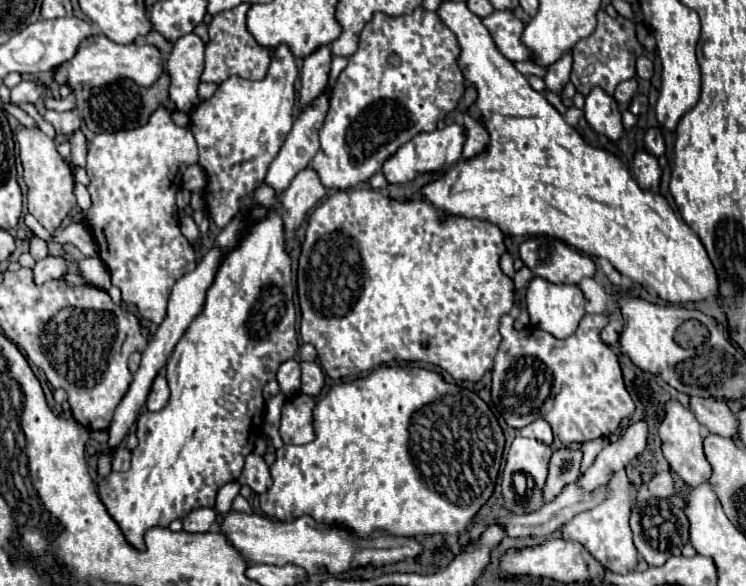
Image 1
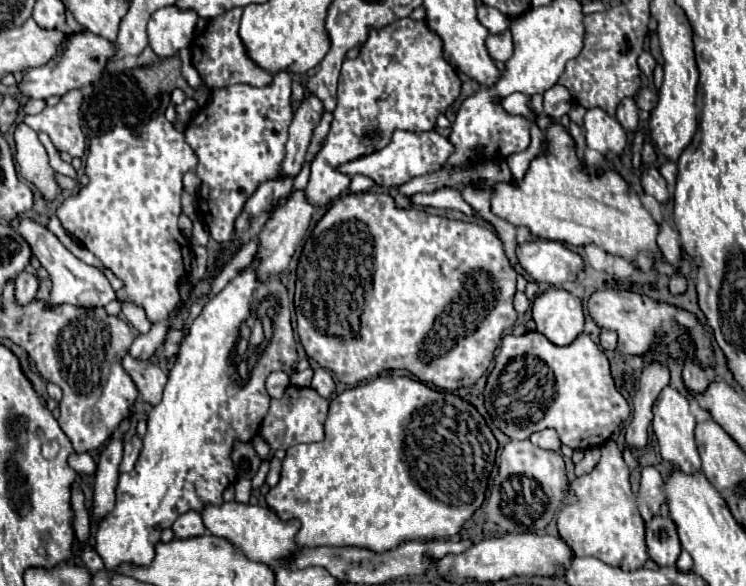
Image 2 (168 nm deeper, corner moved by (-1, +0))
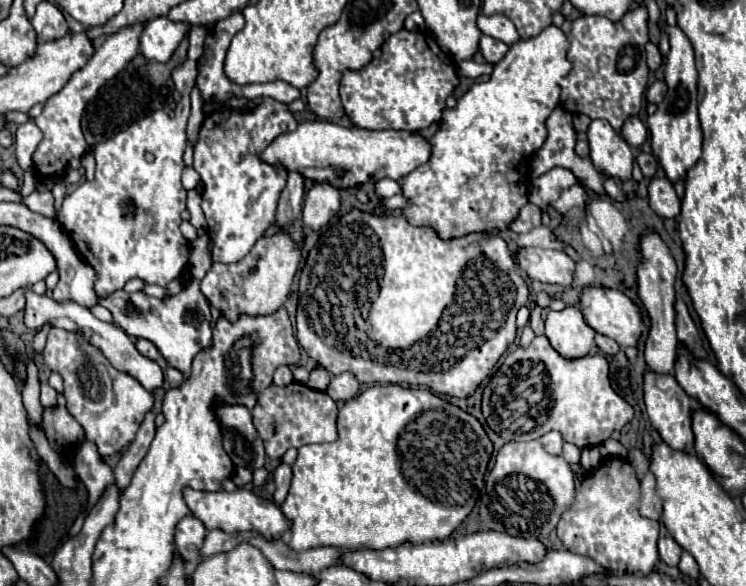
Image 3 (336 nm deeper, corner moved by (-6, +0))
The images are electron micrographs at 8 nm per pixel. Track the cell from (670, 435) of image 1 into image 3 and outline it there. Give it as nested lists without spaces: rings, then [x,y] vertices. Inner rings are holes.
[[[652,370],[644,372],[644,404],[650,424],[660,432],[662,440],[684,452],[694,452],[694,434],[692,434],[692,420],[690,420],[690,396],[680,388],[674,374],[658,374]]]

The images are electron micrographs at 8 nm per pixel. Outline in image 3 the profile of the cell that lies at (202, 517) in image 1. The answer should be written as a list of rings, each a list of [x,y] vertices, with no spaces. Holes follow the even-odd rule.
[[[184,516],[176,526],[176,550],[192,568],[200,560],[204,536],[206,536],[204,524],[194,516]]]

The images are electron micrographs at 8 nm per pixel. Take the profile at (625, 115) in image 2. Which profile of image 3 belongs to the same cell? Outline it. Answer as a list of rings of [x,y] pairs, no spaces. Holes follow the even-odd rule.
[[[632,116],[632,118],[626,120],[626,124],[624,124],[624,128],[622,128],[622,138],[624,138],[632,148],[642,146],[644,140],[646,140],[646,136],[648,136],[648,130],[646,130],[646,126],[640,122],[640,118]]]

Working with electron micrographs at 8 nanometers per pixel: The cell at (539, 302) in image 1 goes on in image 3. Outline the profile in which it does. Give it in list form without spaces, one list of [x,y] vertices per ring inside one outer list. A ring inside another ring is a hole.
[[[576,306],[564,308],[562,312],[548,312],[546,338],[550,340],[552,348],[568,360],[584,358],[590,354],[596,348],[594,334],[596,332],[584,322]]]

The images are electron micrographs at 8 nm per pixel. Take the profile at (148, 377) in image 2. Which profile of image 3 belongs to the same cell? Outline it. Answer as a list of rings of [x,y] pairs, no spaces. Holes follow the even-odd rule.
[[[32,288],[26,290],[26,306],[24,306],[24,324],[38,332],[42,326],[54,326],[54,328],[64,328],[68,332],[76,332],[80,334],[86,342],[90,342],[90,346],[102,350],[102,354],[106,356],[106,360],[120,372],[126,372],[130,376],[134,376],[146,390],[156,390],[162,386],[162,370],[154,360],[144,358],[136,348],[134,342],[126,336],[126,332],[114,324],[106,324],[102,320],[98,320],[96,316],[92,316],[92,312],[76,302],[56,302],[54,298],[46,296],[46,294],[36,294]]]

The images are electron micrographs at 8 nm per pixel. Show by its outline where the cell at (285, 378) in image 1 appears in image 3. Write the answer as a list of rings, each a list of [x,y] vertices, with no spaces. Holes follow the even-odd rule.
[[[314,368],[312,372],[310,372],[310,380],[308,380],[308,386],[310,388],[314,388],[314,390],[326,390],[326,386],[330,384],[330,378],[332,378],[332,374],[328,372],[328,370],[324,370],[324,368]]]

